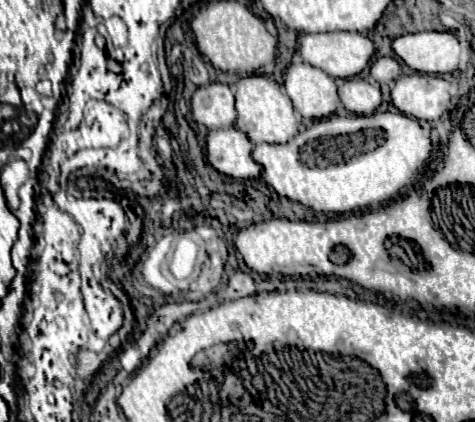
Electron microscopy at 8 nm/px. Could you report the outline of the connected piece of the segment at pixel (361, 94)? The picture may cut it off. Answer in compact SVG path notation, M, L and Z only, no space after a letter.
M338 78L336 84L338 84L338 94L344 108L354 114L372 114L382 104L380 88L372 86L364 78L354 78L354 80Z

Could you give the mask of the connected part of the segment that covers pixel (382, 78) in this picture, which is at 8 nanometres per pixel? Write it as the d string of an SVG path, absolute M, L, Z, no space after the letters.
M372 62L370 74L376 82L394 82L400 74L400 64L398 62Z

